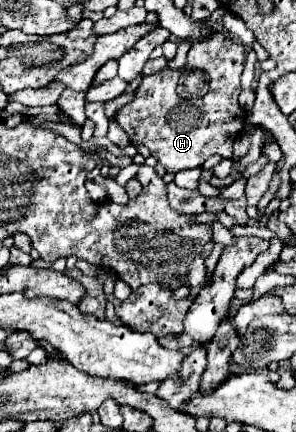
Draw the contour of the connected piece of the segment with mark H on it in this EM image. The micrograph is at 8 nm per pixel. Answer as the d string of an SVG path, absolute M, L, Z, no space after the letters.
M213 32L209 40L197 40L197 44L191 46L185 64L185 70L201 70L209 78L207 96L199 100L179 98L175 90L183 72L165 68L141 80L133 100L115 114L115 120L127 132L131 142L145 144L151 150L151 156L157 158L169 174L185 168L197 168L213 154L231 158L233 140L243 132L245 120L245 112L237 104L243 60L245 48L241 42L227 40L225 32Z

